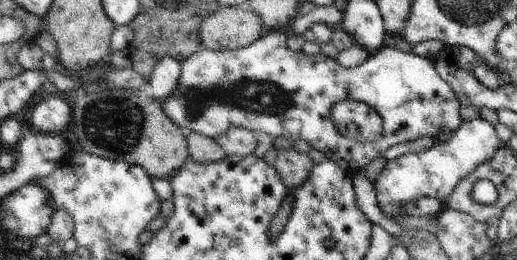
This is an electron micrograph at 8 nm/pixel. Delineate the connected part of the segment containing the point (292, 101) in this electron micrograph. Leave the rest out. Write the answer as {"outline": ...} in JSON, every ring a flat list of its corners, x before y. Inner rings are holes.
{"outline":[[289,30,265,32,253,44,233,50,213,50,202,48,191,58,182,62,177,90,161,103,163,112,179,128,217,138,229,128,245,128,257,134,269,134,273,138,285,136,294,140,305,140,312,148,321,150,337,166,350,173,365,168,375,158,381,157,392,146,421,138,435,138,436,142,447,142,461,126,460,102,453,89,445,82,428,58,402,52,393,47,382,47,372,54,367,62,356,67,339,66,333,58,323,54,308,55,303,51,293,51,288,46],[343,101,365,102,372,106,383,121,383,136,374,143,357,143,339,134,331,120,331,108]]}

